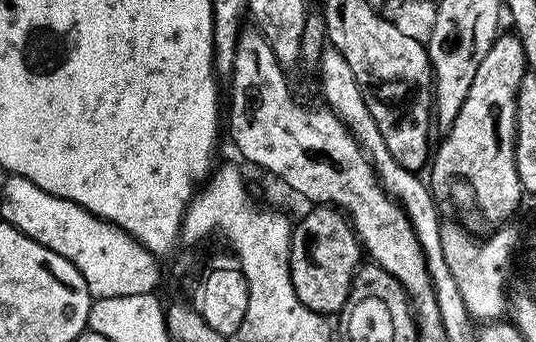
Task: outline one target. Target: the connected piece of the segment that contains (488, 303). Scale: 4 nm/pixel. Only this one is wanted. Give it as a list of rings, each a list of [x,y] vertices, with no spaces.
[[[457,223],[441,224],[443,257],[474,320],[497,321],[504,316],[501,315],[504,311],[506,314],[509,274],[513,271],[513,254],[517,251],[517,231],[509,226],[513,225],[502,226],[505,228],[490,239],[476,239],[473,235],[464,235]]]

